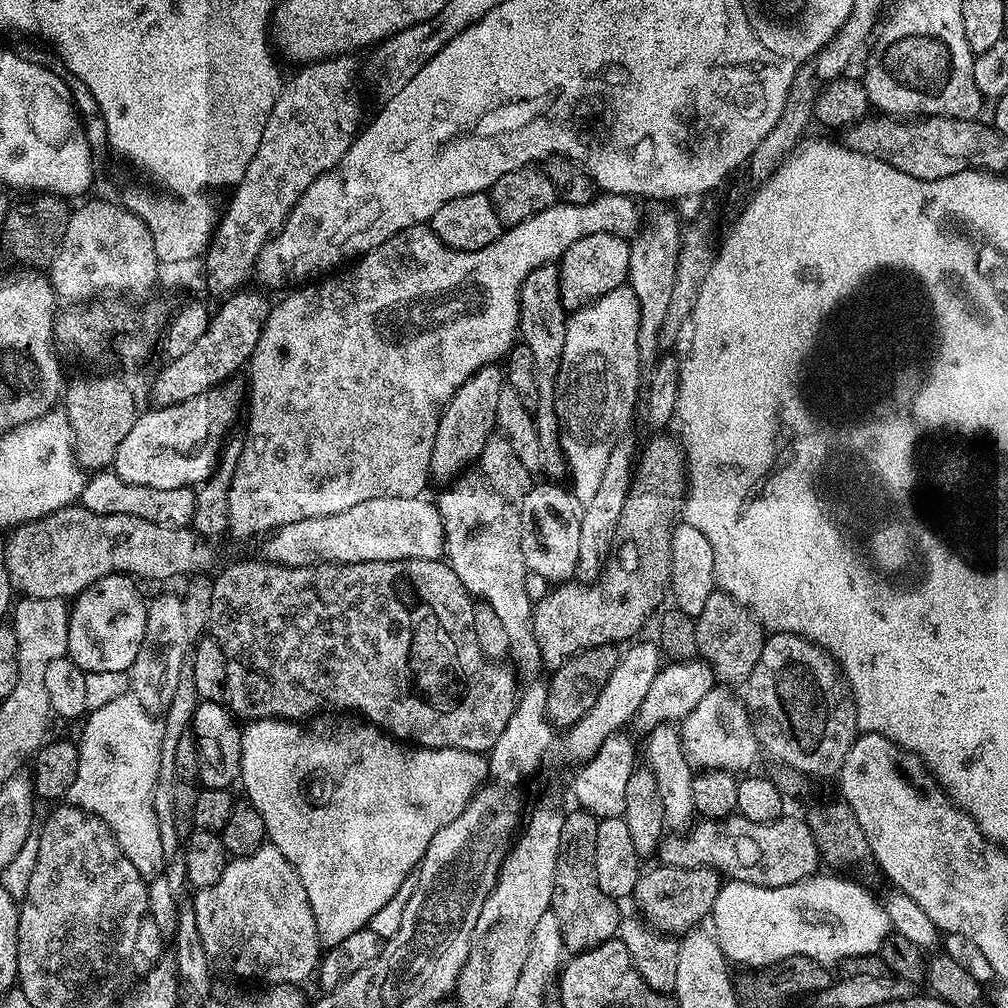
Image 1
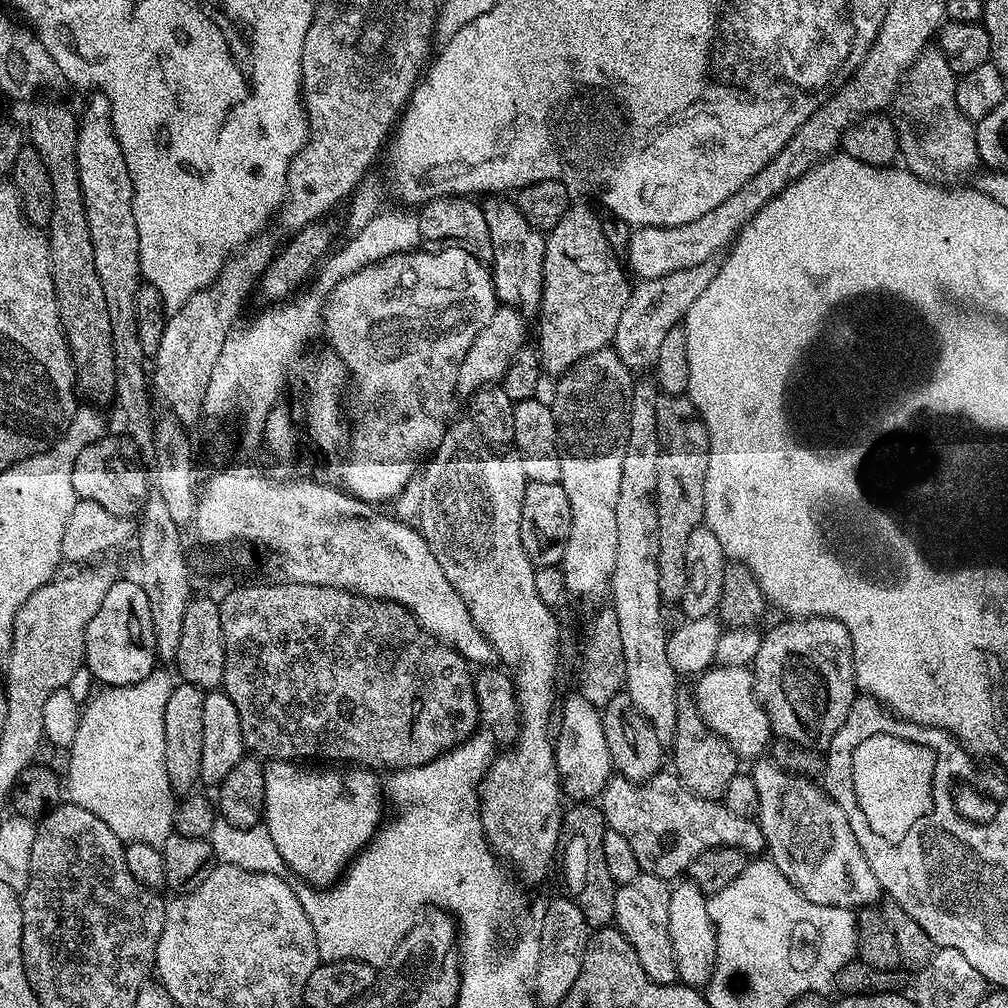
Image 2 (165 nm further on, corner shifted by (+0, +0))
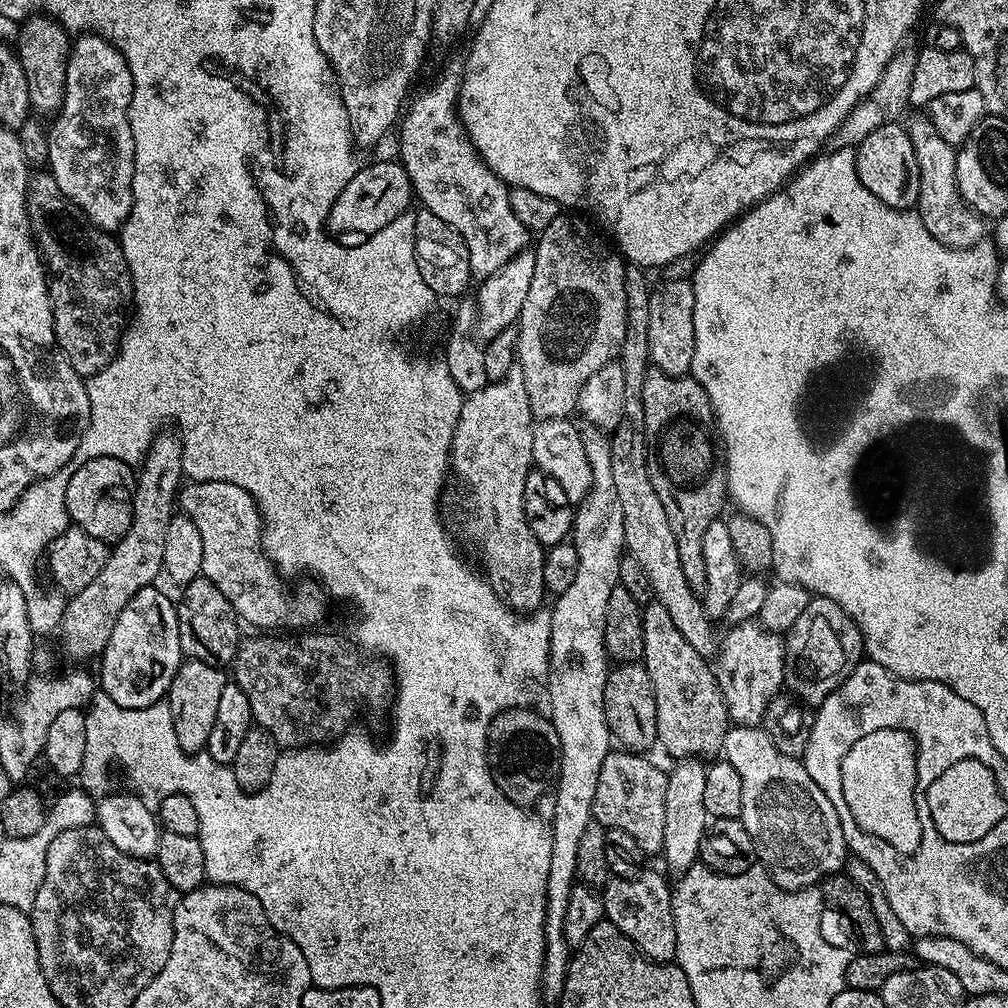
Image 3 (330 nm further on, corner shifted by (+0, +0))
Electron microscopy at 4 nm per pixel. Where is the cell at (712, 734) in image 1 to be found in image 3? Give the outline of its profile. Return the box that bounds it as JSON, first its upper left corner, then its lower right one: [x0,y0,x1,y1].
[714,620,784,726]

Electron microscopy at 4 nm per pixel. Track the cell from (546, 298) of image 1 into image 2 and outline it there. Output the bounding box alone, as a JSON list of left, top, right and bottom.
[482,194,545,318]

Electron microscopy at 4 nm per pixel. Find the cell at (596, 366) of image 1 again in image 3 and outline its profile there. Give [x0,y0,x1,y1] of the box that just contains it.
[540,430,624,998]

